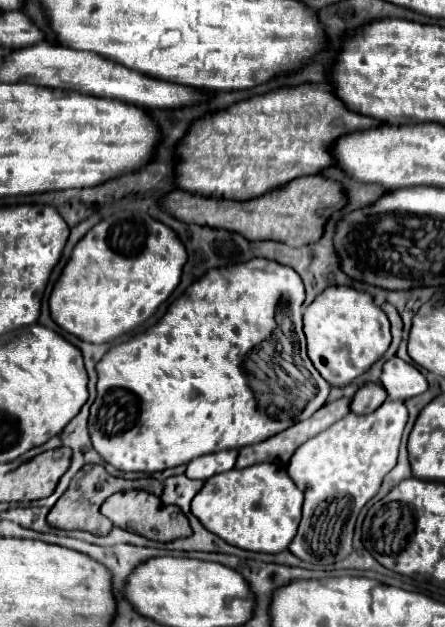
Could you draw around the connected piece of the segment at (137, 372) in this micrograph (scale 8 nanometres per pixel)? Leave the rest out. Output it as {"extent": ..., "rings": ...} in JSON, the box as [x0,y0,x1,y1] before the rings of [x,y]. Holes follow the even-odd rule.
{"extent":[89,258,331,472],"rings":[[[253,258],[249,262],[233,264],[233,266],[223,266],[223,268],[213,268],[207,272],[199,282],[191,284],[181,298],[177,298],[167,314],[161,318],[161,322],[141,334],[135,334],[131,340],[113,346],[97,364],[97,398],[91,406],[91,416],[89,416],[89,436],[93,442],[93,448],[101,454],[105,462],[115,466],[121,472],[161,472],[167,468],[175,468],[181,464],[189,464],[193,458],[213,454],[219,450],[239,450],[243,446],[251,446],[257,442],[263,442],[289,426],[307,420],[311,414],[315,414],[327,400],[331,384],[315,370],[313,362],[307,356],[307,342],[303,334],[303,322],[301,322],[301,306],[305,302],[305,288],[303,280],[299,274],[291,270],[291,266],[283,266],[273,260],[265,258]],[[283,302],[283,322],[277,320],[277,310],[279,304]]]}

